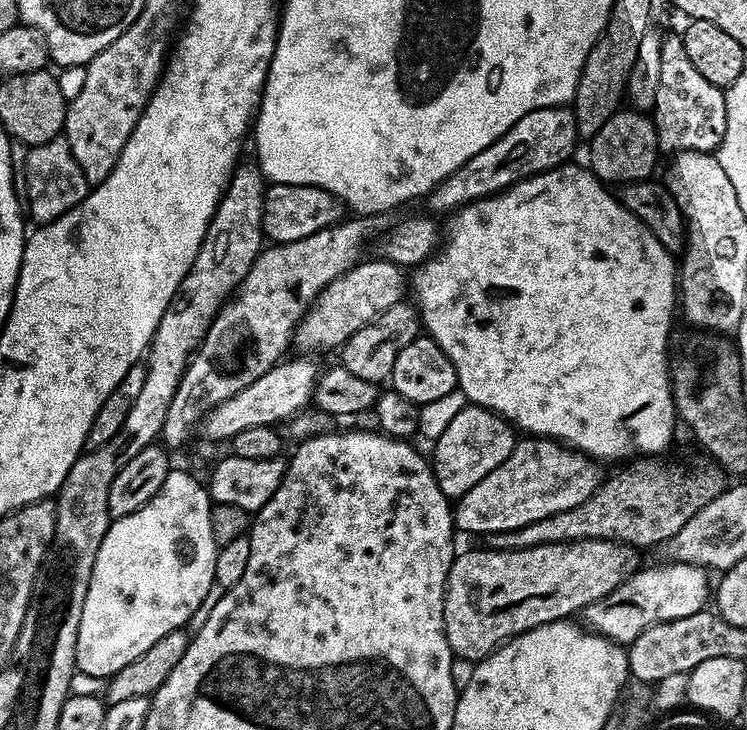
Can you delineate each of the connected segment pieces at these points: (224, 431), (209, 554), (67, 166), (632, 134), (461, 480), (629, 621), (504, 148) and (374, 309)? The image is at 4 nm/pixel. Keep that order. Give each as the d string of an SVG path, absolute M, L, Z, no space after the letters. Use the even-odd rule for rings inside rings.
M285 358L270 370L266 370L264 376L258 378L258 382L250 382L246 390L238 390L226 402L222 402L217 408L208 411L202 421L203 439L215 442L228 442L232 436L239 434L254 426L276 426L281 422L287 422L297 412L307 409L313 403L316 391L316 368L315 359ZM204 428L204 432L203 432Z
M172 470L169 471L166 482L162 482L158 494L154 494L154 498L150 498L150 502L146 502L146 506L134 510L134 514L117 516L109 523L106 534L102 538L102 546L98 546L98 558L94 558L94 570L90 574L86 602L82 602L82 622L78 622L78 642L76 643L76 667L79 671L103 678L115 676L118 670L122 670L122 666L130 666L130 662L134 662L134 658L138 658L138 654L146 654L146 650L150 650L150 646L154 646L154 642L158 642L158 638L166 638L166 634L181 631L185 627L184 623L200 607L202 607L201 609L205 607L204 599L207 598L208 591L213 591L216 583L214 562L218 549L214 542L214 534L210 530L212 506L212 497L209 496L207 487L201 481L199 484L188 472Z
M55 136L50 142L33 144L29 147L26 158L26 194L28 195L27 215L36 219L37 225L49 224L62 214L74 210L88 197L90 185L82 166L74 162L70 142L65 136Z
M616 111L610 122L606 122L606 126L602 126L602 130L598 130L598 134L594 134L587 145L590 170L608 186L632 184L635 180L649 179L655 173L652 171L656 168L658 153L656 121L642 112L624 111Z
M468 404L442 430L442 434L434 442L436 448L430 452L432 475L435 476L442 494L449 498L459 498L466 495L471 488L478 486L490 470L498 470L506 458L514 450L518 432L503 416L492 412L489 408L480 408L476 404Z
M664 562L661 568L641 567L618 590L610 590L606 598L598 598L582 613L583 623L588 631L596 632L621 646L629 646L647 627L656 622L670 622L671 619L688 618L706 608L710 600L709 573L693 564Z
M559 104L553 108L534 110L518 118L518 122L514 122L514 126L510 126L510 130L506 130L506 134L502 134L498 142L486 146L482 154L474 154L470 162L454 170L454 174L450 174L438 187L433 188L426 197L429 208L427 211L432 214L451 214L465 204L503 192L528 176L559 168L561 164L567 164L573 159L572 151L576 144L578 145L576 114L571 107Z
M365 259L354 265L346 274L342 274L330 286L326 286L318 294L318 298L308 308L308 312L300 319L296 331L292 333L292 344L300 354L316 354L312 352L328 352L339 349L350 334L362 330L382 310L390 310L390 306L401 303L406 296L406 272L392 260Z

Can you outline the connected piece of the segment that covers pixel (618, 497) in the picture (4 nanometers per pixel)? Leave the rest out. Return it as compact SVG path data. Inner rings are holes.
M640 458L629 463L617 476L603 481L582 506L574 506L574 510L562 510L562 514L554 514L550 518L542 518L538 522L530 522L530 526L522 526L509 532L493 532L490 537L491 547L498 550L526 550L530 546L543 544L568 544L571 540L612 540L616 544L628 544L637 550L667 544L706 502L718 498L726 487L726 473L719 464L696 464L693 468L675 468L672 464L659 464L656 458Z

